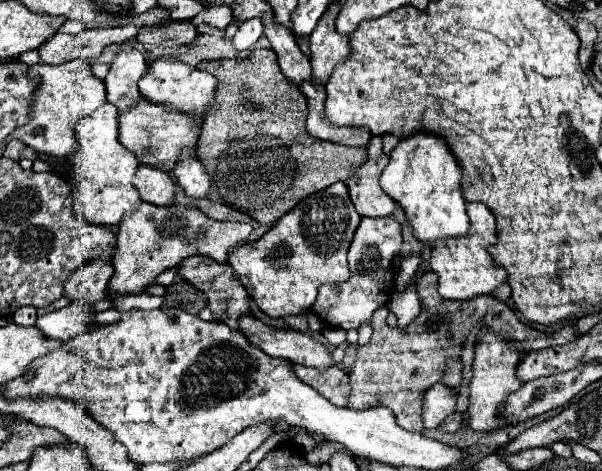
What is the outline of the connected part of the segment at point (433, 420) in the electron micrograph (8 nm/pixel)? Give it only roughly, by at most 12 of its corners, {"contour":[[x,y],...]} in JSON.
{"contour":[[443,383],[423,397],[423,423],[437,427],[457,399]]}

